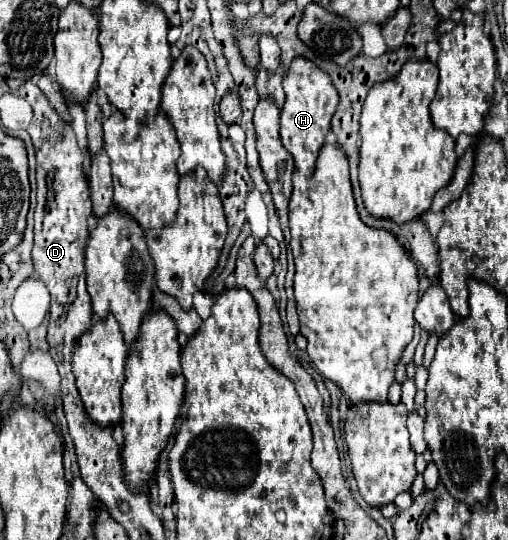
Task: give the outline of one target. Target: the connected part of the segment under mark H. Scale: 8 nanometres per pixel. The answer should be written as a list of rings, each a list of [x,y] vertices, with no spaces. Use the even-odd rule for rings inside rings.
[[[304,57],[294,59],[290,71],[284,77],[284,91],[286,103],[280,117],[280,141],[284,149],[294,157],[296,169],[302,171],[306,177],[312,177],[316,157],[324,145],[324,137],[330,131],[332,115],[338,107],[338,93],[330,77]]]

